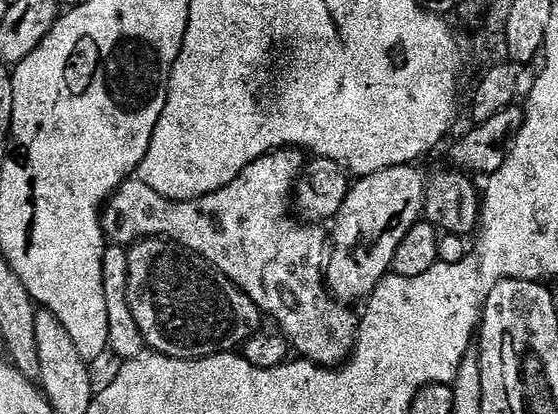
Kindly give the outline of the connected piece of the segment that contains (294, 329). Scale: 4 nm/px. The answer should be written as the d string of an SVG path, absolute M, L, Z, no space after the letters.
M300 150L273 151L251 161L251 165L247 165L247 169L223 189L182 203L165 199L139 177L130 177L113 192L105 204L101 212L101 227L105 230L106 240L119 247L128 248L138 239L166 238L170 243L178 243L180 247L202 255L211 266L219 268L252 301L258 311L268 318L270 315L282 327L280 330L290 348L294 352L298 351L302 360L322 367L336 368L352 355L353 346L357 344L359 315L349 308L352 306L334 299L329 293L325 282L326 228L308 221L298 221L291 210L297 177L306 162L306 156Z

